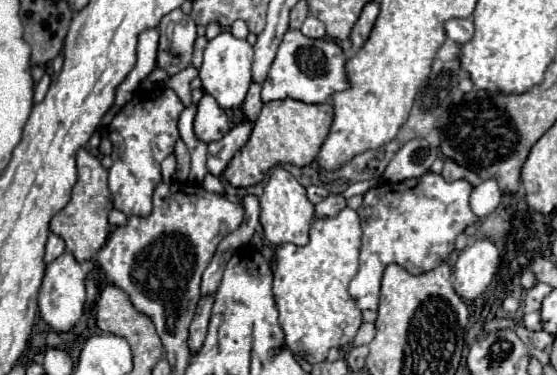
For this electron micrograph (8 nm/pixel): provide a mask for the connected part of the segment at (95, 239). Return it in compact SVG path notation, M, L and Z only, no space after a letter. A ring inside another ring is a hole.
M87 149L77 151L77 183L73 187L71 201L51 219L51 233L63 237L67 251L75 255L77 261L91 259L109 237L107 215L111 211L111 193L107 189L107 169L93 157Z

